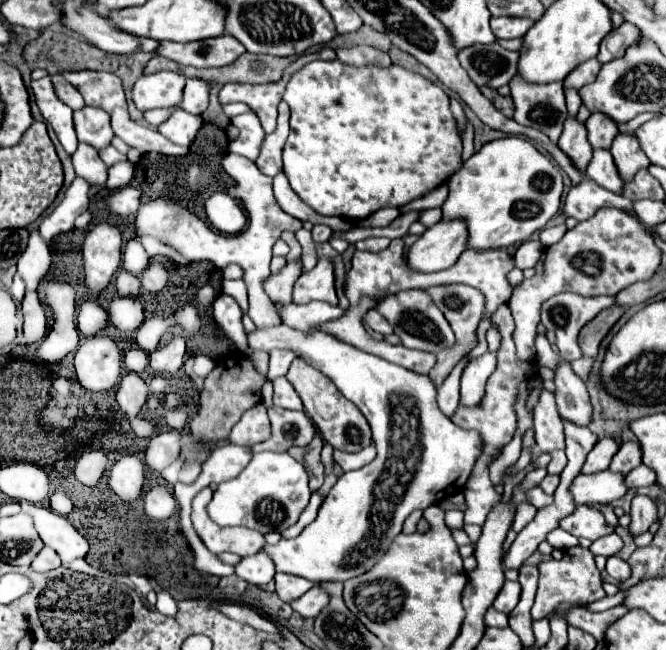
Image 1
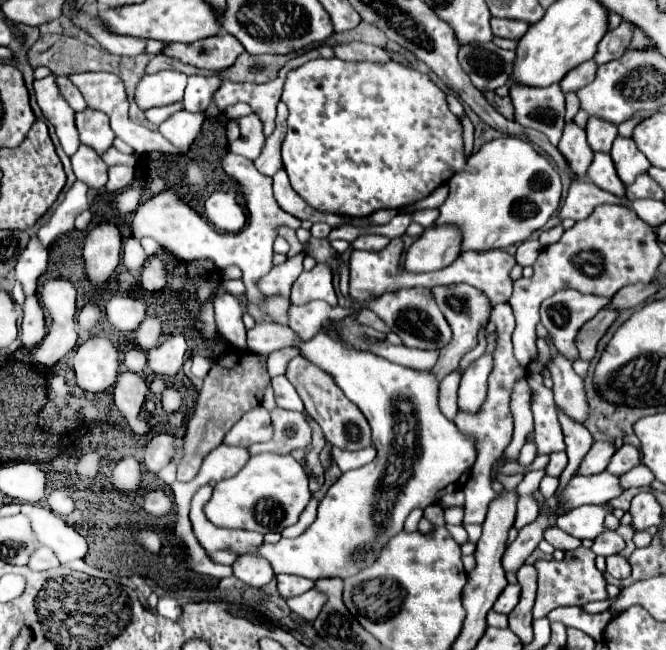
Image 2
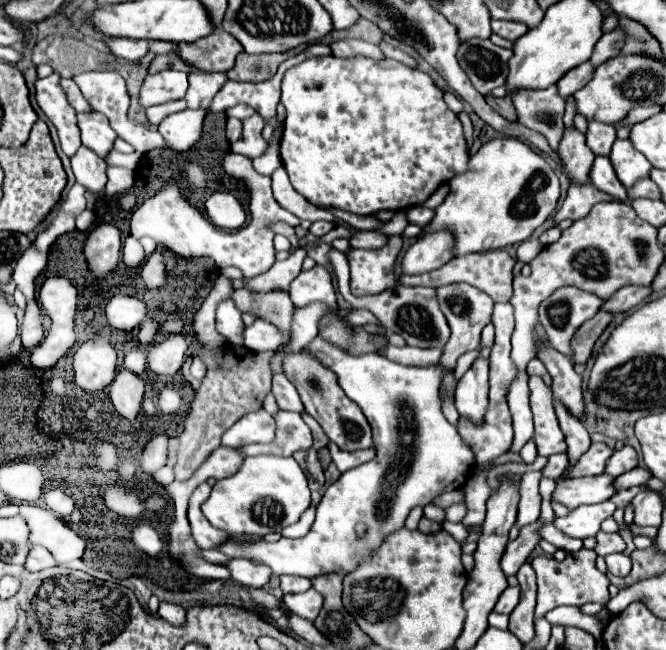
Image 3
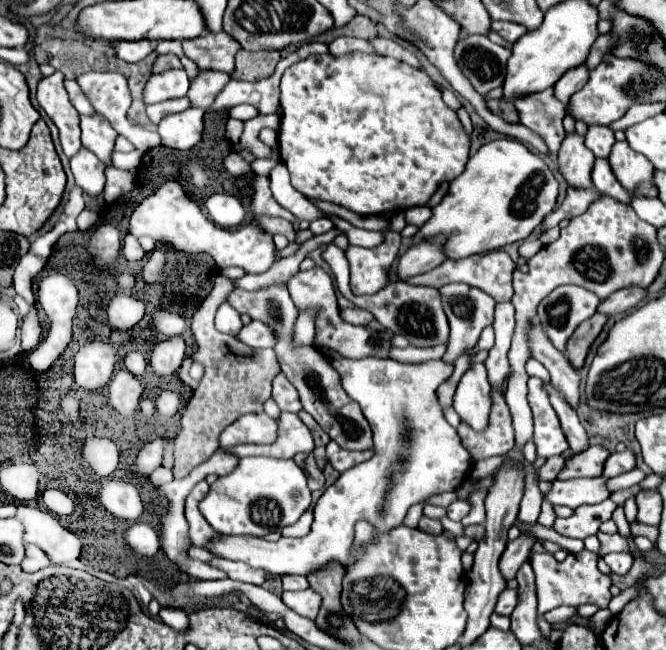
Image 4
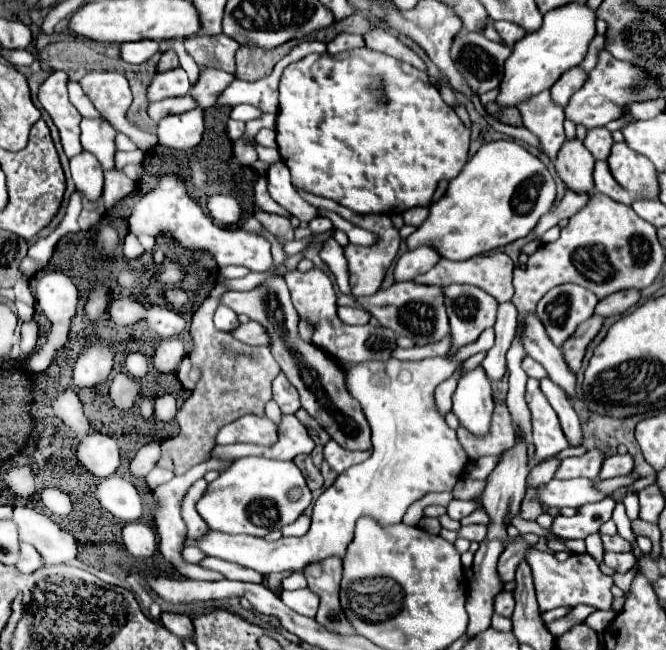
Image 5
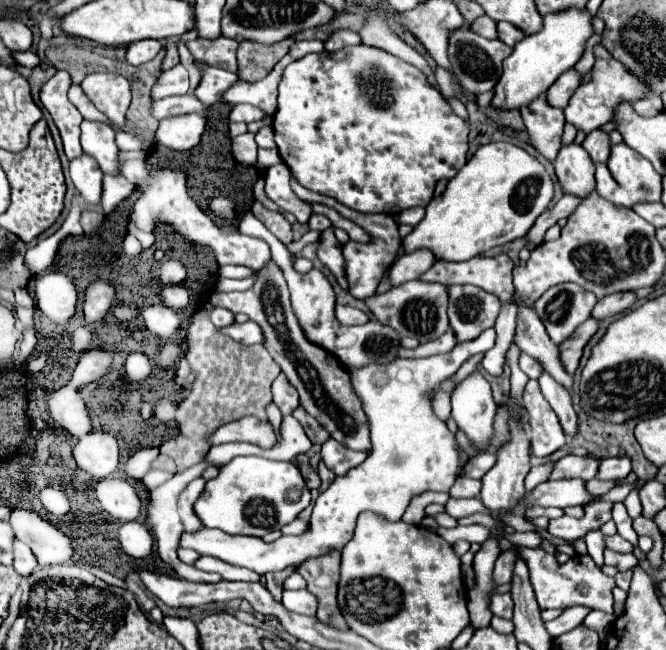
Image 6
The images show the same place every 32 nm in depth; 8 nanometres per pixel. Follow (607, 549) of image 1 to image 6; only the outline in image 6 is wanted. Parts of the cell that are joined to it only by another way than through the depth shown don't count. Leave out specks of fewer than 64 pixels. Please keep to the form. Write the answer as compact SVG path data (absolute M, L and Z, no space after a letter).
M614 534L614 536L606 536L606 546L610 550L616 550L616 552L632 552L632 544L626 542L620 534Z

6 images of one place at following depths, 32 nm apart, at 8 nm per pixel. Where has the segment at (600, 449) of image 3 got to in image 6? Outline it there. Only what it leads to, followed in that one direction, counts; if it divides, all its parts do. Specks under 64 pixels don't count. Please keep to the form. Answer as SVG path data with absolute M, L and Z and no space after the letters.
M568 454L556 462L552 462L554 470L550 480L560 480L560 478L580 478L580 480L590 480L598 472L598 460L596 456L574 456Z

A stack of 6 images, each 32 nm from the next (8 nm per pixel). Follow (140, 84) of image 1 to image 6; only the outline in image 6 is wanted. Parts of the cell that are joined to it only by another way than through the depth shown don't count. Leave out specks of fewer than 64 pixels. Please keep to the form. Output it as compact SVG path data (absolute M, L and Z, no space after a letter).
M178 64L176 68L164 70L158 84L152 88L152 98L164 98L164 96L174 96L174 94L186 94L188 92L188 70Z

